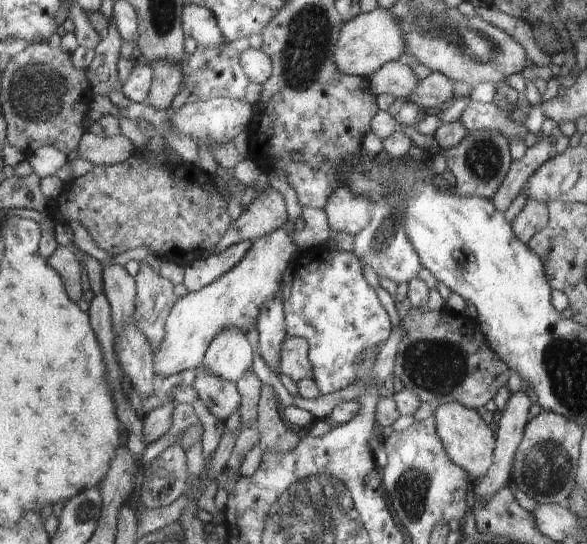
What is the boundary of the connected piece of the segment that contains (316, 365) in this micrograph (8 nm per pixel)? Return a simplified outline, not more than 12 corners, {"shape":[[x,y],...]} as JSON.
{"shape":[[306,252],[284,300],[320,394],[348,388],[392,323],[352,252]]}

